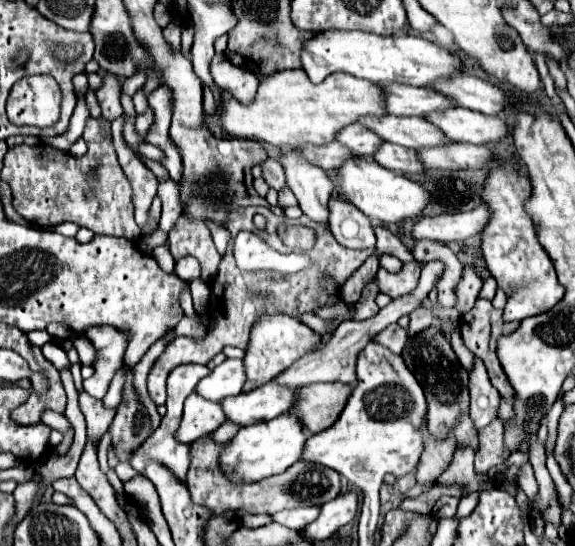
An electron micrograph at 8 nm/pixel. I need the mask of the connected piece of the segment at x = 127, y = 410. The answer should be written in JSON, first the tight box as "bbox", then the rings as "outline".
{"bbox":[110,365,150,461],"outline":[[[124,365],[122,369],[126,373],[126,381],[122,387],[122,401],[110,425],[110,433],[112,447],[116,449],[120,461],[128,461],[128,455],[134,451],[134,447],[138,447],[150,435],[150,417],[132,385],[132,367]]]}

